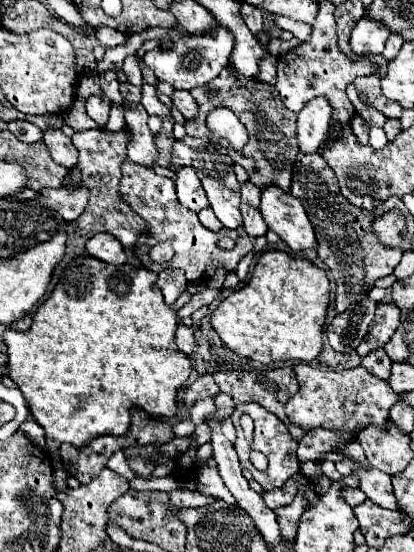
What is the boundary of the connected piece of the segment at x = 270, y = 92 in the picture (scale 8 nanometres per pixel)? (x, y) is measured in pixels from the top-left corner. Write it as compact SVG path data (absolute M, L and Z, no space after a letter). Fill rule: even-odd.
M230 65L226 67L216 79L210 83L192 89L190 91L194 101L198 103L198 117L187 121L184 125L187 135L192 137L204 137L206 135L206 117L212 109L216 107L226 107L230 109L240 123L246 127L250 141L242 151L230 149L230 157L234 163L242 165L250 177L250 181L262 189L274 183L276 187L282 187L284 191L290 191L290 179L292 179L292 167L298 155L298 143L296 143L296 115L284 107L278 91L274 85L260 83L252 77L244 79L240 73ZM208 91L216 91L214 97L208 97Z

